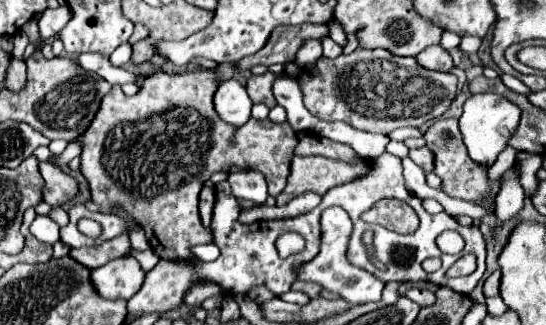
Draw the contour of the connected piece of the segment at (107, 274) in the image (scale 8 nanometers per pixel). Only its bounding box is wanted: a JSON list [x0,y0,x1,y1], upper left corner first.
[92,256,146,300]

